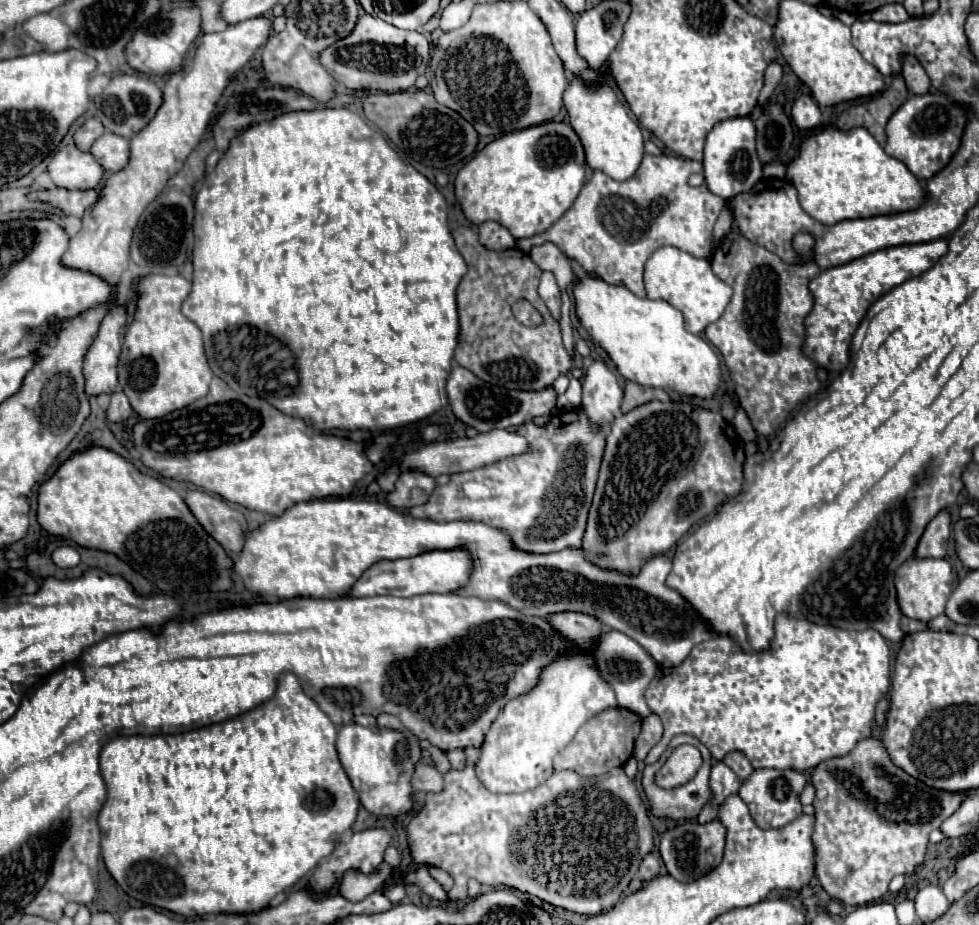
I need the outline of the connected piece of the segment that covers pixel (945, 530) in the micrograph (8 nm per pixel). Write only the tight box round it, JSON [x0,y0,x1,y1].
[915,510,951,558]

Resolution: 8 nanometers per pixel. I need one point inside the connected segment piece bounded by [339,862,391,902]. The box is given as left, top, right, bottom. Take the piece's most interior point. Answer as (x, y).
(355, 886)

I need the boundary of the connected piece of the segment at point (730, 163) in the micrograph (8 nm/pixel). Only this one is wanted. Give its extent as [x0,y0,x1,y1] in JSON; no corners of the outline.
[703,116,761,200]

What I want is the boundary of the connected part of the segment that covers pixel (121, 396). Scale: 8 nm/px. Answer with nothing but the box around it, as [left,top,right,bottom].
[107,392,133,422]

